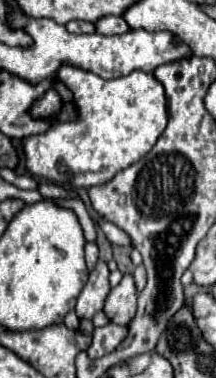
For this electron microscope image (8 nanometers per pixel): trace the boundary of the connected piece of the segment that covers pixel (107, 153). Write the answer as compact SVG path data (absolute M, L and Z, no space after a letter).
M66 64L56 72L56 78L60 82L64 82L68 86L68 90L72 92L74 102L78 106L78 120L62 122L62 124L58 122L54 128L46 130L44 134L28 136L24 140L26 168L36 176L42 176L42 178L52 180L56 184L70 182L76 188L90 188L96 184L104 184L116 172L124 170L126 166L138 162L144 154L148 154L168 124L164 86L156 80L156 76L152 72L136 70L136 72L130 72L128 76L122 76L122 78L104 80L94 72Z

